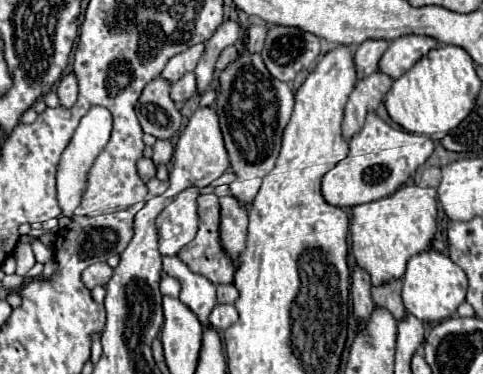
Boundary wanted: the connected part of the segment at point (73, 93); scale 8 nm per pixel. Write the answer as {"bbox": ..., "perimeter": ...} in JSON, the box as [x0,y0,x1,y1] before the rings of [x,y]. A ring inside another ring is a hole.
{"bbox":[57,74,77,108],"perimeter":[[[67,74],[61,78],[57,86],[57,96],[59,96],[59,106],[61,108],[71,108],[77,100],[77,78],[75,74]]]}

